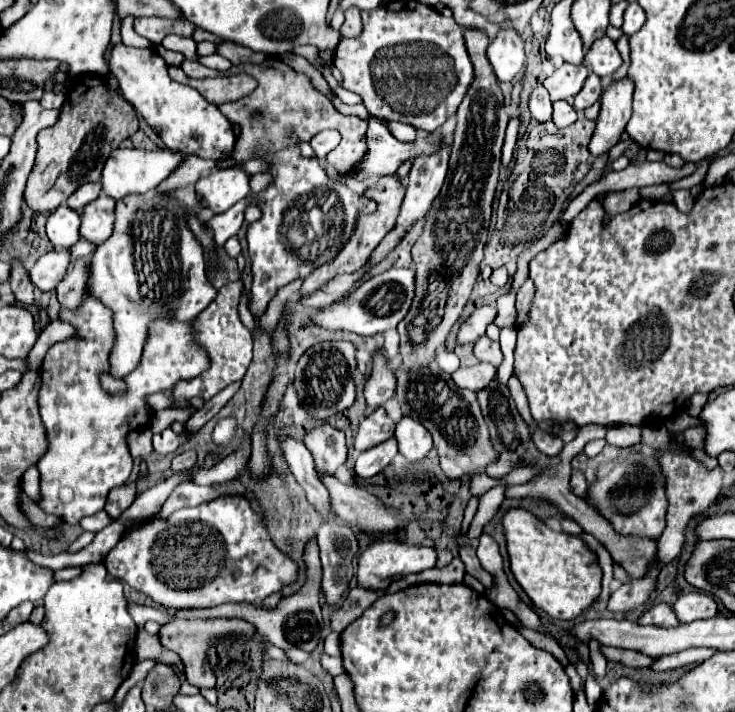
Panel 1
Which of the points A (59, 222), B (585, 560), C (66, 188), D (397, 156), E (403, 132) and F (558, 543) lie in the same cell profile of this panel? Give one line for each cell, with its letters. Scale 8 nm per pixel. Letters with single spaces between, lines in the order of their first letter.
A
B F
C
D
E

